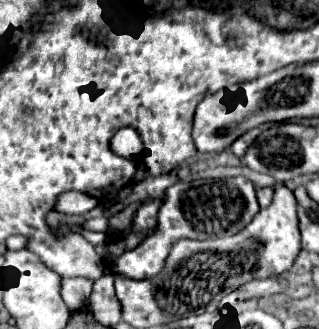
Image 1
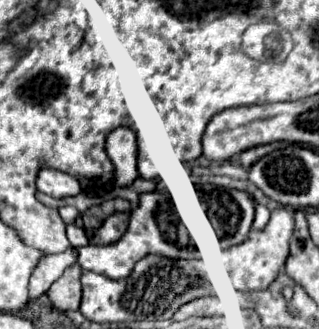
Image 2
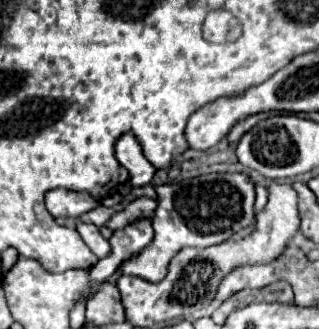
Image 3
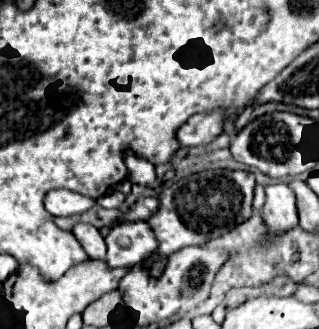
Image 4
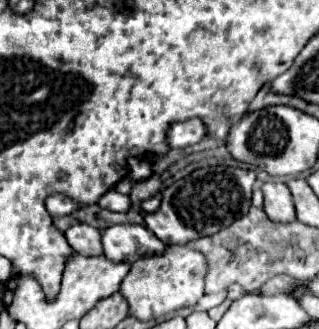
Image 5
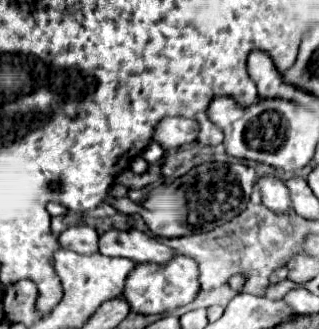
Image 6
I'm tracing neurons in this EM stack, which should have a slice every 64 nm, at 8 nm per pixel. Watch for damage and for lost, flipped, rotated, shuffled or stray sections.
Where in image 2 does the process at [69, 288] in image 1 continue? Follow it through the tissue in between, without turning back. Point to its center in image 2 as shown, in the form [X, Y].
[54, 265]

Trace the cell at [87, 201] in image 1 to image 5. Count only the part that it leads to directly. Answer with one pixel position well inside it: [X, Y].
[58, 206]

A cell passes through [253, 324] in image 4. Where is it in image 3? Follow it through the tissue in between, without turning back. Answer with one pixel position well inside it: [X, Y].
[260, 323]

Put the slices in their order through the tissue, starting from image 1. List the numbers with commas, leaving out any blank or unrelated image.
1, 2, 3, 4, 5, 6

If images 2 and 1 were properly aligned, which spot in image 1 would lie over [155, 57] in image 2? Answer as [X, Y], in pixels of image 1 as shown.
[123, 66]

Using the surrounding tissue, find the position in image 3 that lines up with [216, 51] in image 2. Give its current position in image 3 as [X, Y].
[180, 45]

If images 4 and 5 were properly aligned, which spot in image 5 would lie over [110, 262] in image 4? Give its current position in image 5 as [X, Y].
[110, 262]

